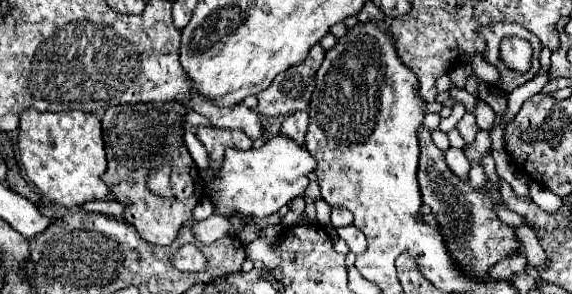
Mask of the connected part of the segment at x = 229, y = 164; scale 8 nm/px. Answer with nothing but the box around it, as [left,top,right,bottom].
[207,135,317,219]

